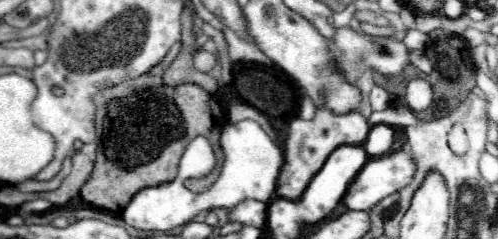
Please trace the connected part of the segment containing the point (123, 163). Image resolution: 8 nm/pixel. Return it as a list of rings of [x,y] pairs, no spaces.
[[[185,83],[185,85],[177,85],[177,87],[159,85],[159,87],[151,87],[147,91],[141,91],[139,95],[113,101],[109,107],[109,115],[103,123],[105,137],[101,137],[101,145],[97,149],[97,161],[95,161],[91,177],[81,187],[81,197],[99,209],[121,213],[127,207],[127,203],[131,201],[131,197],[135,193],[139,193],[141,189],[161,185],[161,183],[175,179],[177,163],[179,163],[185,147],[195,137],[203,135],[211,141],[213,147],[219,147],[219,135],[221,135],[221,129],[225,127],[225,123],[227,123],[227,117],[225,117],[225,111],[223,111],[219,99],[215,95],[209,95],[205,89],[201,89],[199,85],[193,85],[193,83]]]

